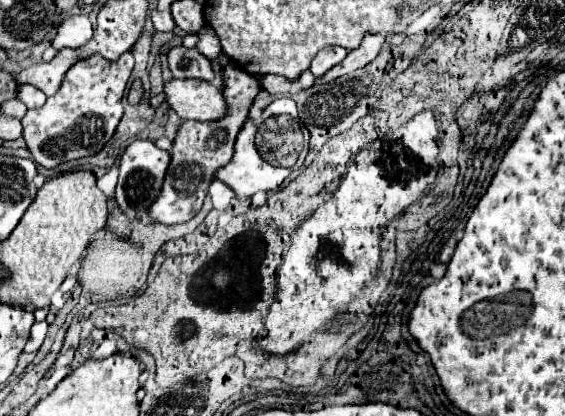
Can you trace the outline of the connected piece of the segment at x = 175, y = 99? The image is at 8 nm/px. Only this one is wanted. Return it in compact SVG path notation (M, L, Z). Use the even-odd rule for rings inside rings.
M171 79L163 87L165 101L181 119L193 121L217 121L225 115L225 99L221 95L221 87L213 87L207 81L191 81L191 79Z

